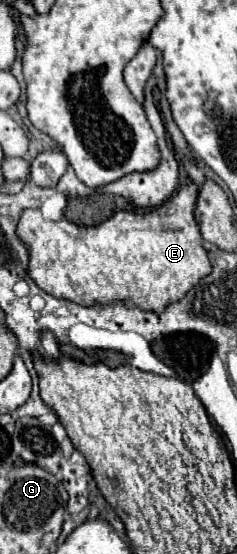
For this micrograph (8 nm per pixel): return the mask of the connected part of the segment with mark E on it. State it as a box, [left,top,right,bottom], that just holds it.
[18,182,212,312]

